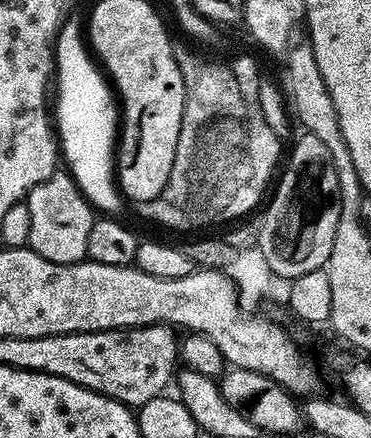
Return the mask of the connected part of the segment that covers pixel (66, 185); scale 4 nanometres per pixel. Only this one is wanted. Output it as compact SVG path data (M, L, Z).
M55 170L47 180L26 193L24 203L32 218L29 247L36 254L57 264L77 264L87 259L88 230L92 230L96 212L69 171Z

